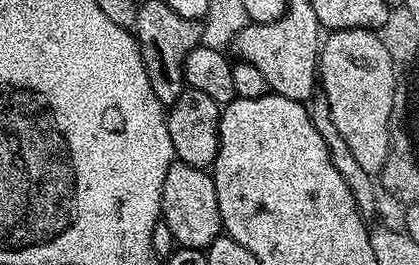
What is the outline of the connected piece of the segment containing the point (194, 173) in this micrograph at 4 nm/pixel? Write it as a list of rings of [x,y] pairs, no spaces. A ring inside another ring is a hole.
[[[181,162],[171,164],[164,178],[161,219],[172,230],[175,241],[184,248],[207,249],[223,231],[220,206],[213,175],[205,168]]]

